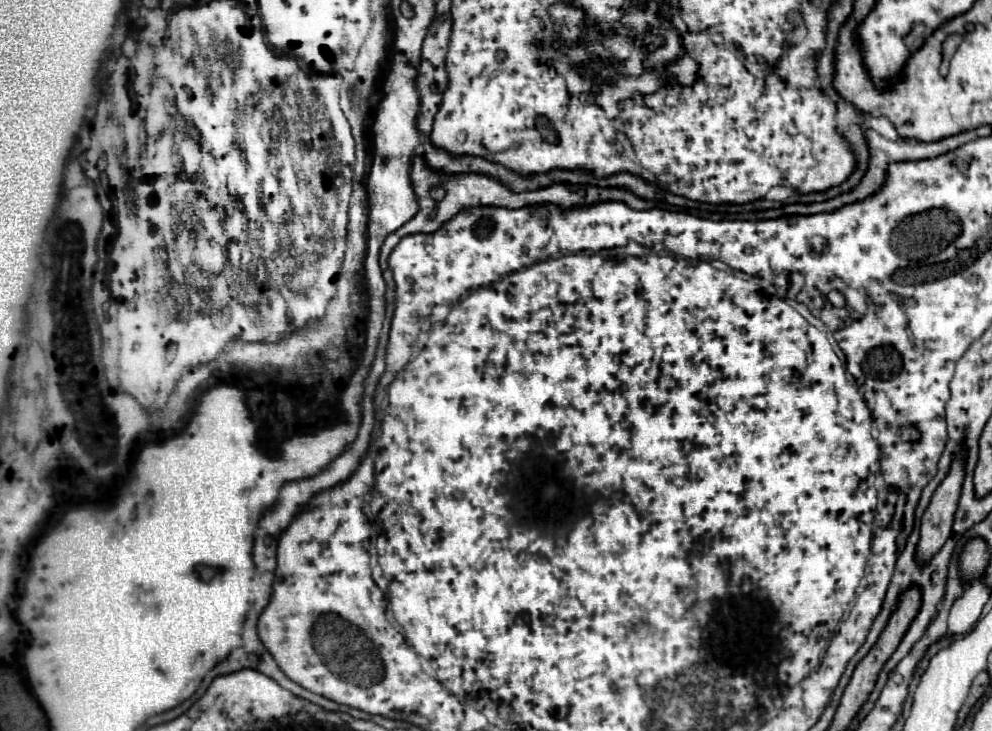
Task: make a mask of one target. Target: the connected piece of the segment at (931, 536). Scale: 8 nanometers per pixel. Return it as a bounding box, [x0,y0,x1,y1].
[915,455,965,563]

